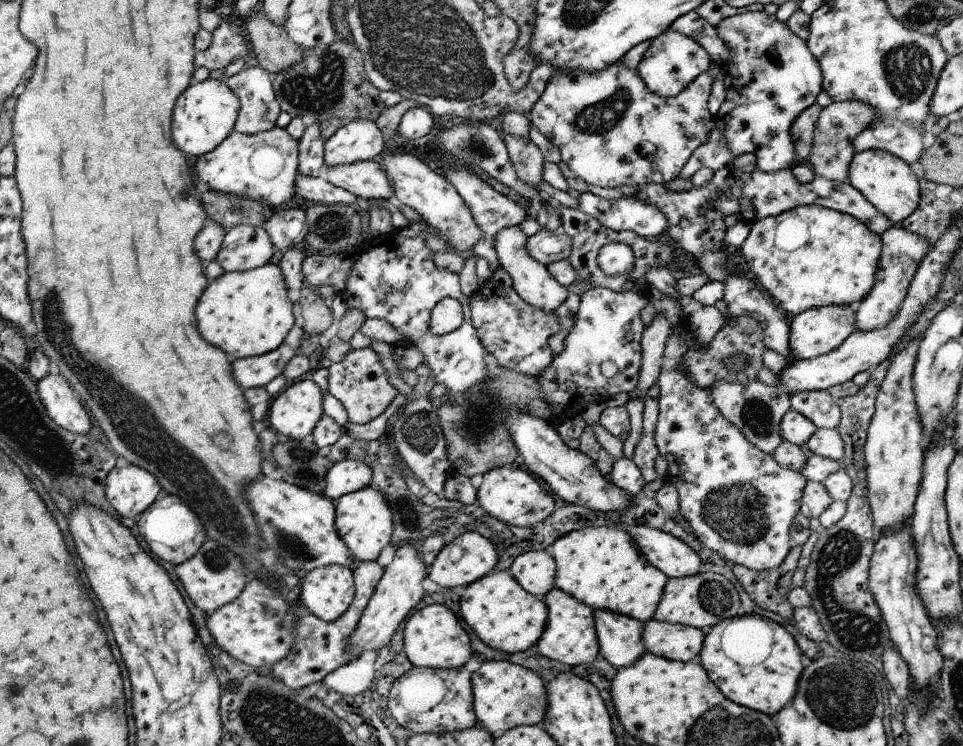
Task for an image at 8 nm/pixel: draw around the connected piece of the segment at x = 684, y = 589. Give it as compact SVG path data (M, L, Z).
M700 570L694 576L669 577L653 618L660 622L696 627L707 633L722 620L743 613L738 594L736 587L720 573Z

